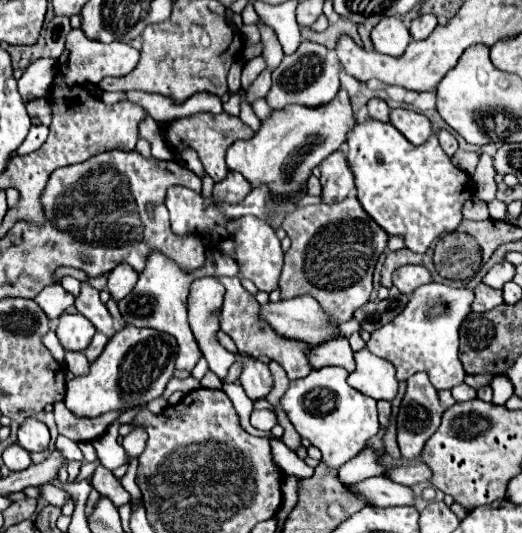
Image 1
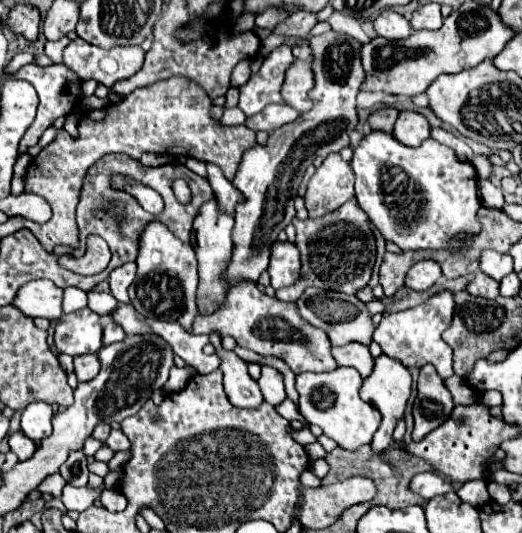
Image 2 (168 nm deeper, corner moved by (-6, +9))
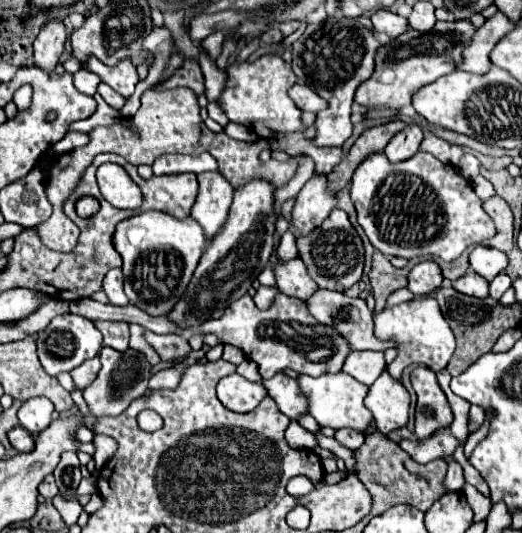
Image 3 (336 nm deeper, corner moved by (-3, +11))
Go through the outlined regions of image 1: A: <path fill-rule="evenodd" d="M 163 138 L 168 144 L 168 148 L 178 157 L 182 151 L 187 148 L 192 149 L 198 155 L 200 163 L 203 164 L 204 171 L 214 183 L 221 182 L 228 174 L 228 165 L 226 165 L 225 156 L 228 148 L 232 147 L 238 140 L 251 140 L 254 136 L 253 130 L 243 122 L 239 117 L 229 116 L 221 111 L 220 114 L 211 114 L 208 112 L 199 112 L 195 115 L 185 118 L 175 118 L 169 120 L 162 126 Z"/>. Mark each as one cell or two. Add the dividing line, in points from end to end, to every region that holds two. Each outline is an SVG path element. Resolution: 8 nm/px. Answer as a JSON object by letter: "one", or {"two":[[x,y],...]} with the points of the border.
{"A":"one"}

